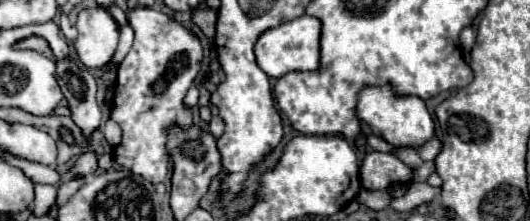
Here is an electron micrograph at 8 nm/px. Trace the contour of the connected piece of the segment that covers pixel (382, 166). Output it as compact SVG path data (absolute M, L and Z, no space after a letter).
M370 152L360 166L360 182L366 190L386 190L390 184L412 182L412 170L394 154Z

